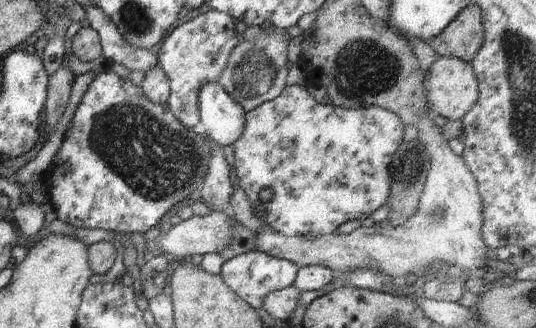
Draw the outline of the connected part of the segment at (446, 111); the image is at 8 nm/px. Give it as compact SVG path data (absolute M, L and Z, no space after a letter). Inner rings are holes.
M437 57L434 64L422 76L427 104L433 115L441 116L447 122L462 120L477 103L479 85L472 65L456 57Z

